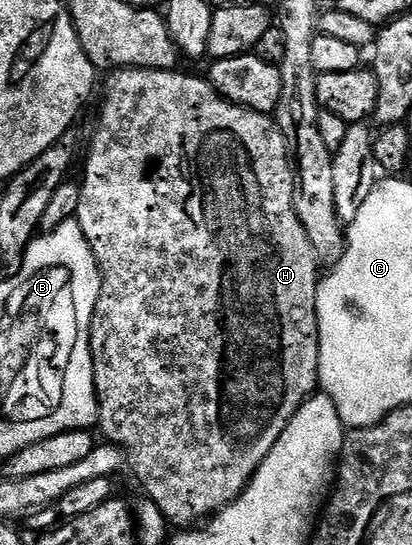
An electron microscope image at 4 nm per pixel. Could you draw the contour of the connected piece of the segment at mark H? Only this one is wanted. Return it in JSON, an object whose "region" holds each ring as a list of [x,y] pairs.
{"region":[[[126,67],[110,76],[113,78],[105,89],[101,118],[93,133],[93,146],[85,161],[85,177],[80,178],[79,211],[75,220],[89,240],[101,269],[99,303],[89,321],[89,349],[93,352],[93,385],[97,388],[95,404],[97,417],[101,420],[101,433],[105,436],[102,438],[125,450],[128,468],[133,468],[138,483],[145,488],[144,496],[156,503],[166,522],[173,524],[174,521],[177,527],[193,527],[230,505],[249,486],[255,471],[263,459],[267,459],[279,435],[283,435],[287,423],[318,388],[319,262],[295,211],[295,165],[286,134],[277,128],[272,116],[244,109],[242,105],[232,105],[213,90],[204,76],[188,77],[181,72]]]}

